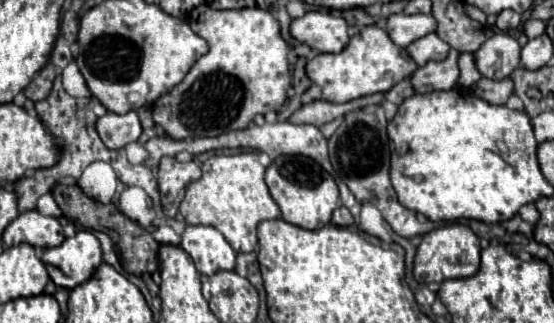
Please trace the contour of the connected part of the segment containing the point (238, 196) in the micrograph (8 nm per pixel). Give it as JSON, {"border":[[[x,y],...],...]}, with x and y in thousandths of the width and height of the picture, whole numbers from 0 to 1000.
{"border":[[[408,461],[390,471],[381,492],[374,492],[366,511],[363,511],[365,536],[359,560],[348,560],[338,591],[334,591],[334,610],[327,622],[327,641],[323,641],[323,659],[327,672],[341,690],[341,697],[381,697],[388,709],[395,709],[406,740],[413,746],[413,759],[428,777],[428,783],[446,783],[446,777],[457,777],[464,765],[464,697],[478,678],[500,678],[507,666],[500,628],[489,616],[486,604],[486,585],[478,573],[478,533],[482,514],[473,495],[471,474],[458,461]]]}

